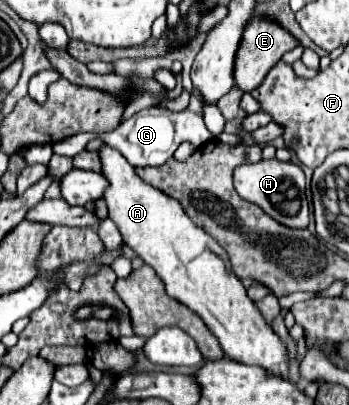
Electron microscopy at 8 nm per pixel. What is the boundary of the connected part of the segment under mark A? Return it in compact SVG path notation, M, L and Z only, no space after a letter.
M102 146L100 158L102 174L110 182L104 194L108 218L114 220L124 242L144 260L144 264L154 268L158 278L164 282L166 292L174 300L182 302L204 320L228 358L262 366L268 370L268 374L280 376L280 364L286 362L286 348L264 322L256 304L248 300L246 288L234 276L228 254L222 250L222 246L200 230L174 198L146 184L134 172L130 162L118 154L118 150Z

